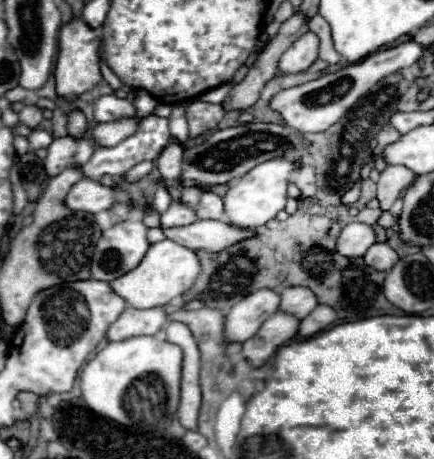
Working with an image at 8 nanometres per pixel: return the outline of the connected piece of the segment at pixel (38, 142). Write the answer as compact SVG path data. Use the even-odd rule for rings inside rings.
M32 130L28 136L30 142L30 150L38 150L38 148L48 148L52 144L52 134L48 134L46 130Z

